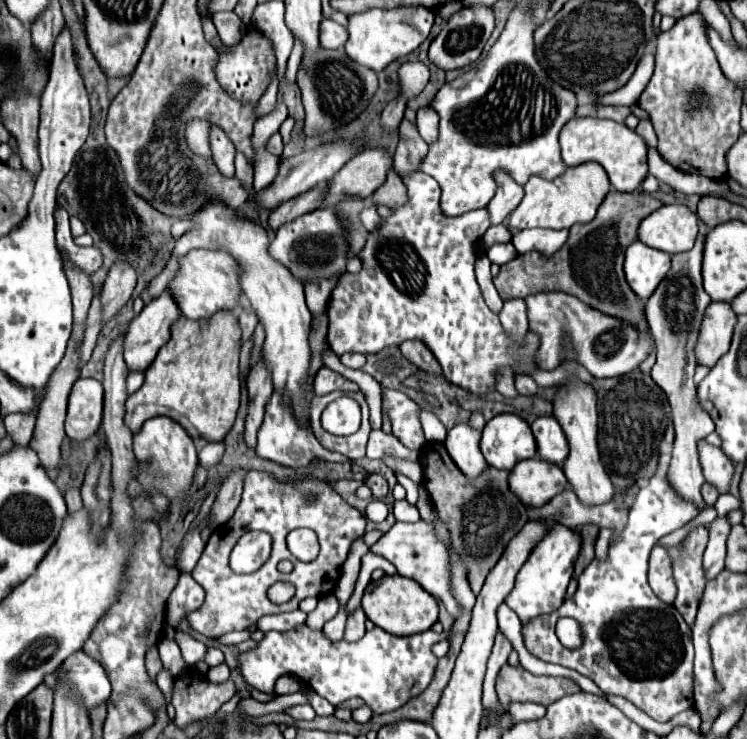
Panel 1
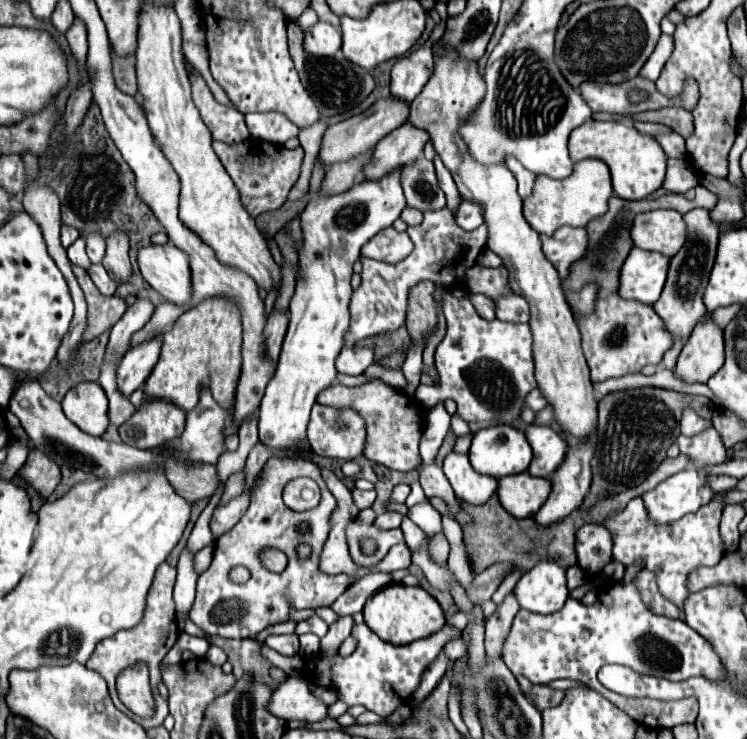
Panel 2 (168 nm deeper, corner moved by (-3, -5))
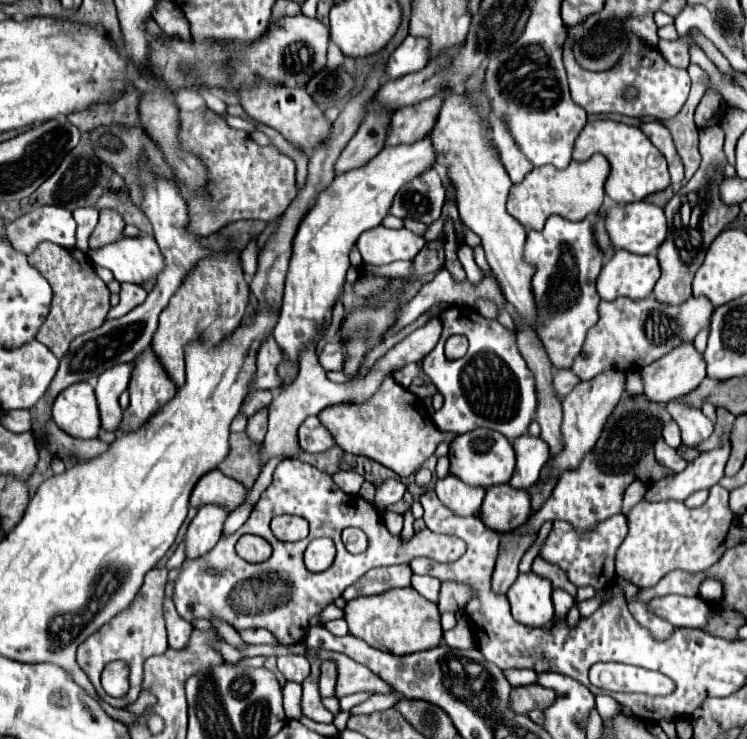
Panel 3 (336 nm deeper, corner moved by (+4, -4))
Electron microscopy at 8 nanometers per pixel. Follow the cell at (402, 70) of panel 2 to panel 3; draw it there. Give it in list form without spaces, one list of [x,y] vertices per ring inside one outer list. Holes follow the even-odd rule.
[[[408,35],[400,43],[400,47],[390,55],[386,73],[388,73],[390,79],[398,79],[398,77],[404,77],[408,73],[420,71],[420,69],[426,67],[428,57],[430,57],[430,43],[428,43],[428,39]]]

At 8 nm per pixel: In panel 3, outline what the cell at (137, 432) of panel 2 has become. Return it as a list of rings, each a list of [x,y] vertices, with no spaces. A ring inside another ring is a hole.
[[[148,347],[148,351],[144,351],[140,357],[136,357],[132,367],[134,369],[128,385],[130,407],[124,411],[124,419],[116,435],[138,429],[154,415],[156,409],[160,409],[160,405],[170,401],[176,393],[174,381],[168,377],[152,347]]]

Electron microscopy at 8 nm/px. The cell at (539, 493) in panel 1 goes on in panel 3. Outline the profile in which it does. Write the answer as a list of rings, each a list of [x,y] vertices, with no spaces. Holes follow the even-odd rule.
[[[508,485],[486,489],[480,519],[482,523],[496,531],[508,533],[516,527],[522,527],[530,515],[530,499],[526,491],[516,491]]]

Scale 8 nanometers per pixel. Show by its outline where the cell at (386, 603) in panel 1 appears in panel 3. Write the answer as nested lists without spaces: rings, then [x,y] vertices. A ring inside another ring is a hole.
[[[392,589],[384,595],[358,597],[346,603],[344,619],[350,635],[364,639],[370,647],[388,651],[392,655],[408,655],[422,649],[432,649],[442,643],[440,611],[436,603],[424,599],[416,589]]]

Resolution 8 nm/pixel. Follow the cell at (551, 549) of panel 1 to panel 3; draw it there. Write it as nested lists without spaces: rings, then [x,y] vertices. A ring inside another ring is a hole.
[[[528,573],[518,575],[516,583],[508,589],[512,617],[528,627],[544,627],[554,617],[552,587],[546,579]]]

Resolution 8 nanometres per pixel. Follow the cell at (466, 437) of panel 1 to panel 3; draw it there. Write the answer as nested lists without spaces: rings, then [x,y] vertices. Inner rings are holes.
[[[446,475],[444,479],[436,481],[436,495],[444,507],[448,507],[452,513],[460,517],[476,515],[480,511],[484,489],[482,487],[468,487],[466,483],[460,483],[454,475]]]

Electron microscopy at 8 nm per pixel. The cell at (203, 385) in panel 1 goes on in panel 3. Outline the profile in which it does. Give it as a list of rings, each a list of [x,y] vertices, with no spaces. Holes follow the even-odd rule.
[[[222,251],[208,259],[200,259],[186,275],[176,295],[172,295],[168,307],[160,313],[160,325],[152,339],[154,353],[160,357],[164,369],[178,387],[184,385],[184,345],[194,339],[206,339],[214,345],[220,343],[242,323],[242,317],[248,311],[248,299],[250,287],[244,281],[240,257],[232,251]]]

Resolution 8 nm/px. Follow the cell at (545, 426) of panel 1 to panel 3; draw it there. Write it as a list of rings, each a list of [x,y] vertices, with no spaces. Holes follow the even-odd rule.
[[[522,435],[520,439],[514,441],[514,451],[516,451],[516,471],[508,481],[508,485],[528,491],[538,481],[540,469],[546,465],[550,457],[548,445],[540,437]]]

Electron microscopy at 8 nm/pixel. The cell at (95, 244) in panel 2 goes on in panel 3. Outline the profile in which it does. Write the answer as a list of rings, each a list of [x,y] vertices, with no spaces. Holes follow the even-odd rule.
[[[80,207],[74,211],[74,219],[78,223],[78,235],[76,235],[76,247],[80,251],[88,251],[88,237],[90,237],[90,231],[96,227],[96,221],[98,221],[98,209],[96,207]]]

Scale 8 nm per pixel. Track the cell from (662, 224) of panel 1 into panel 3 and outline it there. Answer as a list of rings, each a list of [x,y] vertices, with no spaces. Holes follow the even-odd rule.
[[[638,201],[628,205],[612,205],[604,211],[604,225],[608,237],[616,249],[626,249],[630,253],[656,253],[656,247],[664,241],[666,235],[666,219],[664,211],[652,203]]]

